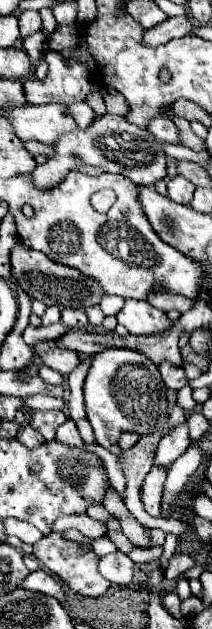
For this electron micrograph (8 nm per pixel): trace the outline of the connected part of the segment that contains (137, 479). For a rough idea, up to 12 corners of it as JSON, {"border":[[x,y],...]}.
{"border":[[161,431],[141,437],[121,451],[119,463],[127,477],[125,505],[143,527],[165,533],[186,533],[186,523],[151,519],[139,499]]}

